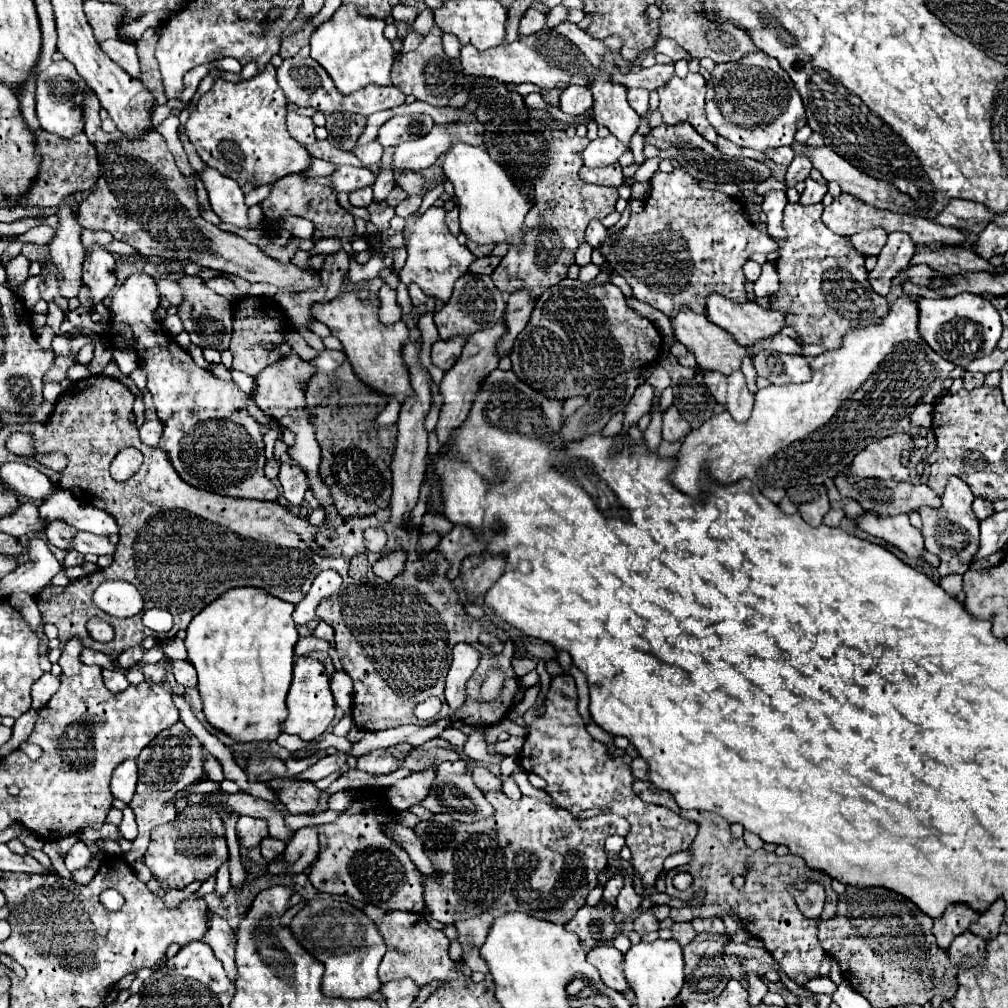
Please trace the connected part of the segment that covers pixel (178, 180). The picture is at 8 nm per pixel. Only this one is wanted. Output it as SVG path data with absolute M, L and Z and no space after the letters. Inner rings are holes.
M93 92L85 96L85 134L99 152L101 176L91 196L79 206L81 226L87 230L105 230L115 240L127 242L143 258L159 256L165 260L189 260L205 268L213 268L225 274L235 274L247 282L267 282L277 288L313 290L321 278L309 268L301 270L295 264L281 264L257 246L249 244L235 234L223 232L219 226L205 222L199 214L197 194L187 188L183 174L179 172L165 138L151 130L141 140L129 140L119 130L107 134L101 130L99 100Z

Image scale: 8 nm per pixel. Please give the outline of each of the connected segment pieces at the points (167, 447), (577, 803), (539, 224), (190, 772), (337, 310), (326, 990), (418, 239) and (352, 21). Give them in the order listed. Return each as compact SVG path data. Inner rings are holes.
M135 272L133 276L129 276L129 278L115 290L115 294L113 294L113 298L111 298L111 328L115 330L115 334L111 334L107 340L109 340L111 344L125 344L125 346L133 348L133 350L139 354L141 368L147 370L147 388L149 388L149 392L153 394L153 402L155 402L155 408L157 408L157 416L159 416L159 420L163 422L163 436L161 436L159 448L167 454L167 458L169 458L169 462L173 464L175 472L177 472L187 484L191 484L191 486L195 486L195 488L203 488L203 490L209 490L209 492L215 492L215 494L223 494L223 496L233 496L233 498L277 500L277 488L275 488L275 484L273 484L271 480L267 480L265 474L263 474L263 466L265 466L265 444L263 444L263 434L269 430L269 426L259 424L259 422L247 412L247 400L251 400L253 396L247 394L247 392L243 392L243 390L239 390L239 386L237 386L235 382L231 382L231 380L225 382L225 380L213 376L209 370L199 368L199 366L193 362L193 358L191 358L185 350L181 350L171 338L167 340L167 336L161 332L161 326L155 322L155 308L157 308L157 306L159 306L159 292L157 292L155 280L153 280L151 276L147 276L147 274L141 274L141 272Z
M557 676L551 680L545 708L547 712L529 726L519 754L519 766L525 772L541 776L547 782L543 792L551 796L555 806L569 810L573 818L577 818L579 812L597 806L607 806L611 812L627 818L631 830L625 838L625 844L633 854L635 868L641 874L645 888L651 888L663 870L665 858L673 852L687 850L695 840L699 826L681 818L669 808L643 802L633 792L635 778L631 774L631 766L625 764L623 758L613 758L609 748L593 740L585 730L583 718L577 712L577 688L571 676Z
M467 76L465 82L465 90L471 92L469 102L465 104L479 122L483 122L485 126L485 146L489 156L499 162L507 174L511 176L511 180L515 184L519 184L517 188L529 196L535 198L535 204L529 212L529 216L525 218L527 224L527 232L525 232L525 244L521 248L509 248L509 254L501 260L501 264L495 268L493 282L497 284L497 288L501 292L517 292L521 288L529 288L529 294L533 298L541 296L549 286L559 284L563 278L567 278L569 266L575 262L575 252L577 248L585 242L585 230L589 226L589 222L593 218L603 220L607 214L611 214L615 210L615 202L617 202L617 188L611 186L595 186L595 184L585 184L579 178L579 168L583 166L581 162L581 150L589 144L587 138L579 138L573 136L569 138L565 132L559 130L549 130L547 126L535 122L537 118L545 118L549 116L545 110L531 110L523 104L523 96L521 94L511 94L507 90L505 84L489 80L489 78L475 78L475 76Z
M183 722L173 724L171 728L159 732L151 744L141 750L137 756L137 766L139 766L139 780L137 780L137 792L131 800L131 810L135 812L135 820L139 826L139 836L133 842L133 848L127 856L123 856L129 864L137 862L143 858L147 844L149 844L149 832L159 826L167 824L177 816L177 808L173 804L177 792L185 790L189 784L197 782L203 778L203 766L201 766L201 744L195 736L189 736L189 730Z
M347 284L341 290L339 298L325 304L315 304L311 312L315 320L323 322L331 330L331 334L341 340L345 348L345 356L363 384L367 384L369 388L373 388L383 396L395 396L399 402L405 402L407 398L413 396L409 372L401 356L401 348L405 346L405 340L409 340L409 330L405 322L383 326L377 318L377 310L379 310L377 306L379 306L379 298L371 300L371 304L359 300L359 292L353 290L353 284Z
M309 900L291 920L295 940L325 966L321 992L331 998L367 998L381 988L377 966L385 954L385 942L373 920L349 902Z
M433 206L421 216L411 214L405 218L405 222L407 226L403 230L403 236L407 240L407 262L399 272L399 280L403 284L415 282L427 296L433 296L447 304L455 280L469 270L469 264L475 260L475 256L469 252L467 246L461 246L457 238L449 232L443 208Z
M341 4L341 8L315 30L311 38L311 56L327 70L341 94L353 94L369 82L391 84L389 72L395 52L391 42L383 36L383 28L383 20L361 16L355 4Z

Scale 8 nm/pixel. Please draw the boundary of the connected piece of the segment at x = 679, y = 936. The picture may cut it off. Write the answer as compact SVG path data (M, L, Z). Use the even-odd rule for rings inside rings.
M689 922L673 924L671 932L673 932L673 940L677 940L681 946L687 946L687 944L697 936L697 934L695 934L695 930L693 930L693 926L691 926Z

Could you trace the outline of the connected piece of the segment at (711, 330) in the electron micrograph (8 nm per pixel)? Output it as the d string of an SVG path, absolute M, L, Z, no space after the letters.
M683 308L673 320L673 330L675 330L675 336L677 340L689 348L689 352L695 356L697 360L697 366L701 370L715 370L715 372L721 372L723 376L729 376L731 372L737 372L741 368L741 360L747 356L747 350L737 344L733 340L733 336L729 336L729 332L717 328L715 324L709 324L707 316L703 314L695 314L693 310L689 308Z

